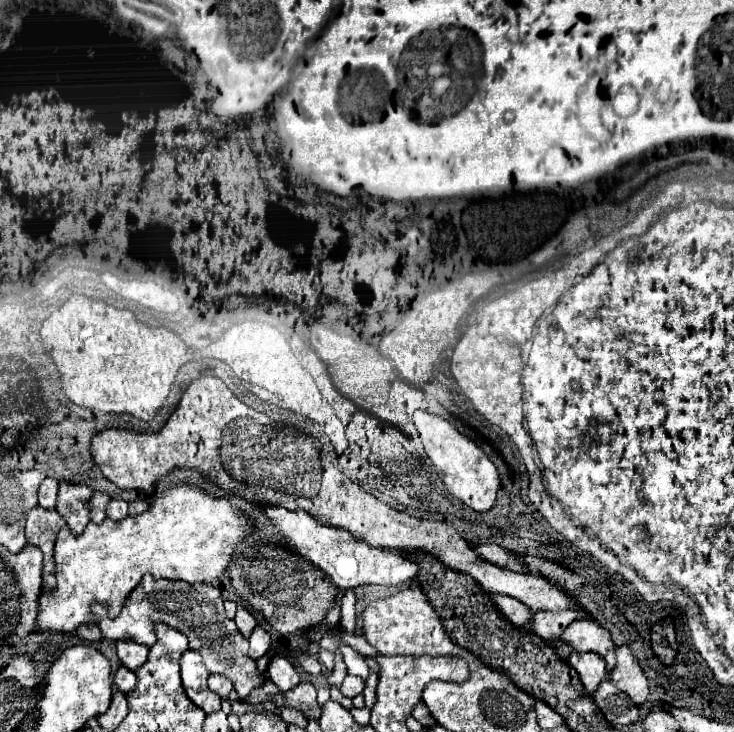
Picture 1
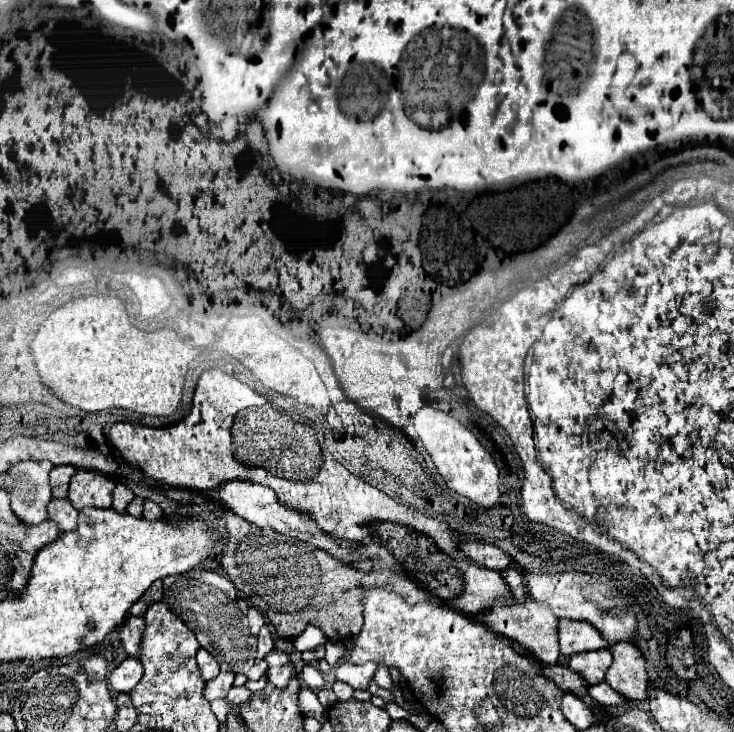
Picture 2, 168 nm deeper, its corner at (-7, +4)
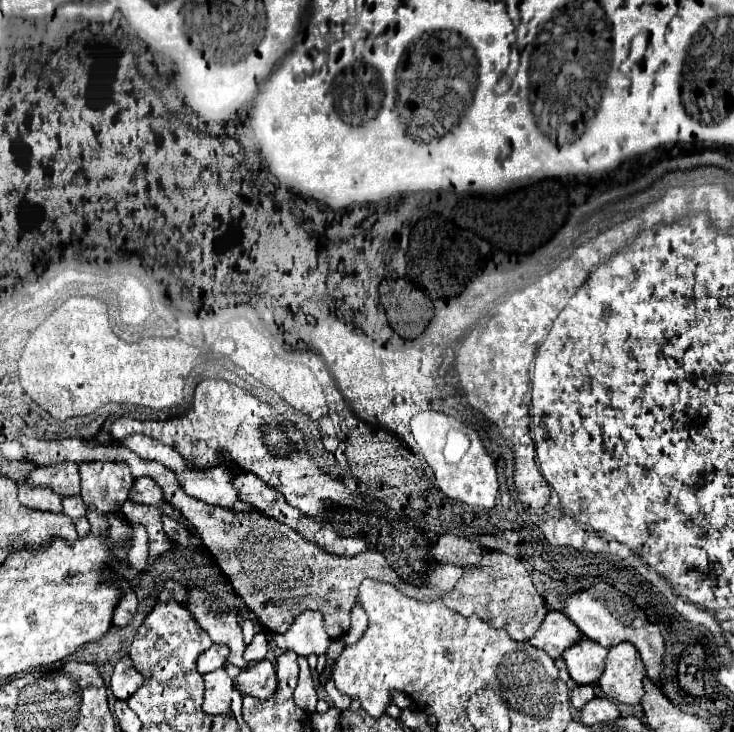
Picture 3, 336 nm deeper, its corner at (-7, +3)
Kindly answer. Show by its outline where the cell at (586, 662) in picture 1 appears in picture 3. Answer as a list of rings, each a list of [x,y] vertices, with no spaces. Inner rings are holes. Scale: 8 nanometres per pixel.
[[[581,638],[563,654],[569,676],[577,684],[595,684],[599,680],[599,674],[603,672],[605,656],[607,648],[599,646],[599,642],[593,642],[589,638]]]

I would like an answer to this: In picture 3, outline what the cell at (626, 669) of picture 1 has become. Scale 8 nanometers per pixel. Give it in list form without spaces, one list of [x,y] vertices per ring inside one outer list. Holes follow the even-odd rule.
[[[621,642],[609,648],[605,658],[605,670],[599,678],[599,688],[613,700],[621,704],[639,704],[643,690],[645,668],[639,652],[633,644]]]

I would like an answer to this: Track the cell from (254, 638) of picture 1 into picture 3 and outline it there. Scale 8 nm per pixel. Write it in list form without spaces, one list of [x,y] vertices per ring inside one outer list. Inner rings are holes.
[[[257,632],[253,642],[247,646],[245,650],[245,660],[253,662],[253,660],[263,660],[267,654],[267,634],[265,632]]]

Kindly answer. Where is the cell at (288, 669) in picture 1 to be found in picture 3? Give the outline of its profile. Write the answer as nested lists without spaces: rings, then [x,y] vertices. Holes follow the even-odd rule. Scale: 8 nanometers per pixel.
[[[269,660],[251,662],[247,670],[243,670],[237,680],[235,688],[245,696],[251,694],[255,698],[269,698],[277,690],[277,674],[275,666]]]

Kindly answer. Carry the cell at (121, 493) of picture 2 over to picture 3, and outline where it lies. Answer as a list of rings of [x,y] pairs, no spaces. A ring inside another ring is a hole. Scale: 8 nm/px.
[[[137,478],[135,486],[131,488],[129,500],[137,502],[137,504],[153,504],[153,506],[165,502],[161,488],[151,478]]]

